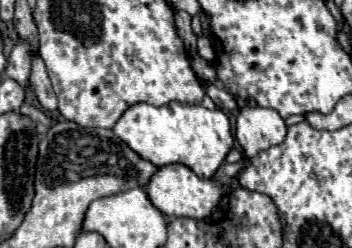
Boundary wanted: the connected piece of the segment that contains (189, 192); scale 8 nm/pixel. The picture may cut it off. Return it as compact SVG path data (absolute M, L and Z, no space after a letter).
M168 164L168 166L160 166L158 172L154 172L154 176L150 176L148 184L146 184L146 194L150 198L150 202L168 218L196 218L202 220L206 216L210 216L216 208L220 198L228 192L230 188L220 186L214 178L210 180L202 180L198 178L188 166L184 164Z

